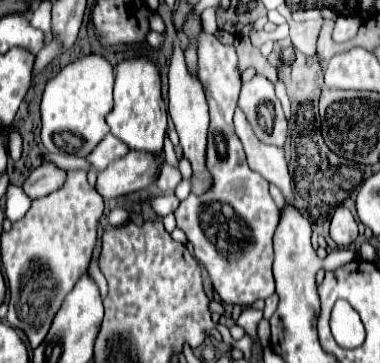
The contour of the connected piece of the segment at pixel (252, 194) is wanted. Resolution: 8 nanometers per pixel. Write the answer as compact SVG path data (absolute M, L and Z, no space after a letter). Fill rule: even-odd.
M201 30L197 36L197 76L201 78L207 106L209 106L209 146L207 146L207 166L213 174L213 190L205 192L203 196L189 196L185 198L179 208L175 210L177 228L181 228L187 234L187 240L193 244L195 258L207 268L213 290L219 294L223 304L253 304L259 298L267 298L275 292L275 280L271 274L273 264L273 232L279 224L281 210L275 206L271 194L269 194L269 182L253 172L247 166L245 152L241 146L241 140L237 138L233 130L233 112L237 108L237 96L241 90L241 78L237 70L237 54L235 46L223 46L213 34Z

